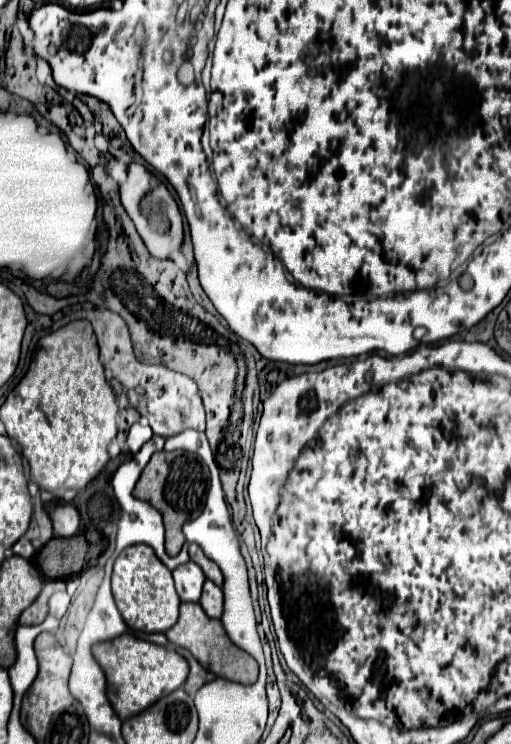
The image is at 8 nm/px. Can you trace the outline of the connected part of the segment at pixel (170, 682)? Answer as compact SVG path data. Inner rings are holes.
M122 634L114 640L98 642L92 648L94 658L102 666L108 680L108 698L120 720L140 714L162 696L180 688L188 676L188 662L176 650L140 640L132 634Z

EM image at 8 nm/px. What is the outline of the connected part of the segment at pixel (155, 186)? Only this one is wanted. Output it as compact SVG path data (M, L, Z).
M130 162L126 172L128 172L128 178L126 178L126 182L120 184L122 206L126 208L128 216L132 218L146 248L158 258L170 258L170 252L178 250L182 244L182 216L180 216L180 210L178 210L174 198L170 196L166 184L162 184L142 164Z

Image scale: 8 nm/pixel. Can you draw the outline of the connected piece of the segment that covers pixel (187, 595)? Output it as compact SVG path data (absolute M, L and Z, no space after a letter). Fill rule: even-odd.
M186 562L178 566L174 572L174 582L176 582L176 592L182 602L198 602L202 594L202 584L204 584L204 572L196 562Z

